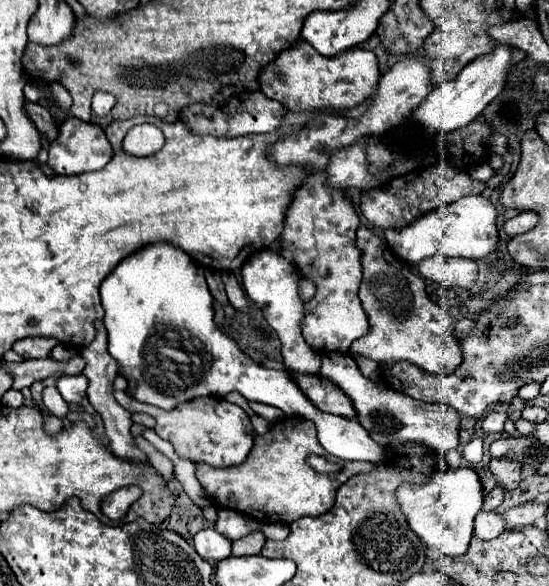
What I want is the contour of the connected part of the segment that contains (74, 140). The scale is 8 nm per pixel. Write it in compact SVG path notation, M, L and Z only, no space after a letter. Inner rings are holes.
M67 117L59 125L59 137L49 145L49 163L47 165L57 175L77 175L77 173L85 173L85 171L103 169L103 165L107 165L111 157L113 157L113 149L97 123L85 123L77 117Z

